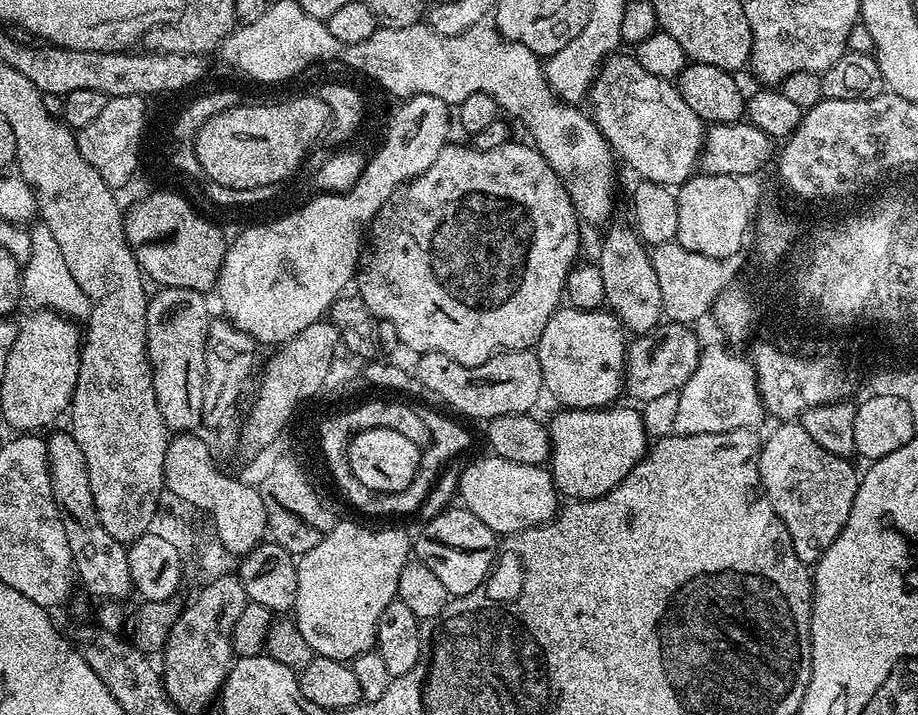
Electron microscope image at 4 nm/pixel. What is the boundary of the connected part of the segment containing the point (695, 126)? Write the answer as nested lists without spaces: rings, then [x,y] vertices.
[[[613,54],[605,60],[592,84],[590,115],[596,121],[598,130],[608,140],[613,153],[624,160],[637,172],[640,180],[649,180],[669,186],[679,186],[689,180],[694,169],[700,163],[700,154],[704,151],[706,125],[703,120],[686,106],[679,87],[671,80],[659,80],[650,70],[646,70],[636,61],[635,55],[620,56]]]

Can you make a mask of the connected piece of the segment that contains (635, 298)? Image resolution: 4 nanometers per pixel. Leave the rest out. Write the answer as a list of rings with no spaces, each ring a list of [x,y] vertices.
[[[617,222],[607,227],[600,256],[596,258],[602,274],[605,303],[612,314],[619,318],[621,327],[627,333],[644,335],[659,327],[662,322],[662,294],[649,249],[629,223]]]

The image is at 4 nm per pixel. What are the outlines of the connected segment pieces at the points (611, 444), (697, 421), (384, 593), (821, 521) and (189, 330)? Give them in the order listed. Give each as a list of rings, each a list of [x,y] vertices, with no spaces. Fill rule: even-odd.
[[[609,406],[607,408],[570,408],[560,413],[550,423],[550,471],[556,483],[556,491],[561,497],[573,501],[593,500],[614,490],[634,470],[639,460],[643,460],[650,448],[650,435],[644,428],[639,411],[632,408]]]
[[[708,343],[701,349],[694,374],[679,391],[680,403],[673,433],[690,434],[724,433],[726,430],[755,429],[766,413],[757,389],[756,369],[744,359],[732,354],[725,343]]]
[[[338,522],[314,546],[314,550],[299,557],[298,598],[294,619],[302,638],[310,642],[317,656],[329,656],[335,660],[351,661],[362,652],[367,652],[376,642],[376,623],[386,606],[397,599],[398,574],[410,559],[410,536],[396,528],[367,528],[364,524]]]
[[[780,422],[767,437],[763,437],[760,445],[760,487],[768,501],[774,506],[778,518],[786,526],[790,534],[790,542],[794,542],[794,554],[806,565],[815,565],[822,554],[832,545],[834,538],[842,534],[842,526],[846,526],[846,518],[850,518],[850,510],[854,506],[854,498],[858,494],[861,473],[851,463],[851,459],[830,454],[830,450],[822,450],[810,434],[798,422]]]
[[[161,287],[156,296],[148,301],[148,309],[144,317],[148,327],[148,361],[152,367],[154,394],[158,398],[158,410],[162,410],[164,425],[173,433],[195,433],[202,425],[202,398],[204,397],[204,375],[206,362],[206,338],[208,337],[208,304],[205,293],[194,289]]]

